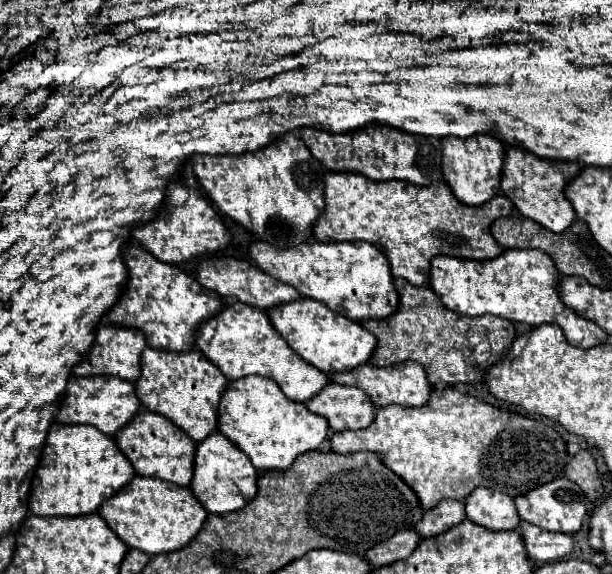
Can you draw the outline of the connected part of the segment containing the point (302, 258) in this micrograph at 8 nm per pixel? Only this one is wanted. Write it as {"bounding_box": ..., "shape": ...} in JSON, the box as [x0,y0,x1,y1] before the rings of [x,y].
{"bounding_box":[249,240,399,322],"shape":[[[309,240],[291,248],[277,248],[267,242],[251,242],[249,258],[261,266],[265,274],[273,274],[273,278],[293,286],[305,298],[319,300],[329,310],[339,312],[355,322],[367,318],[387,318],[399,306],[389,262],[385,254],[381,254],[375,246],[369,246],[369,242],[321,244]]]}

